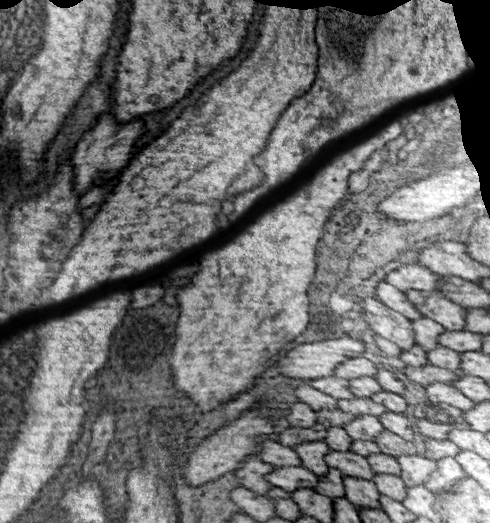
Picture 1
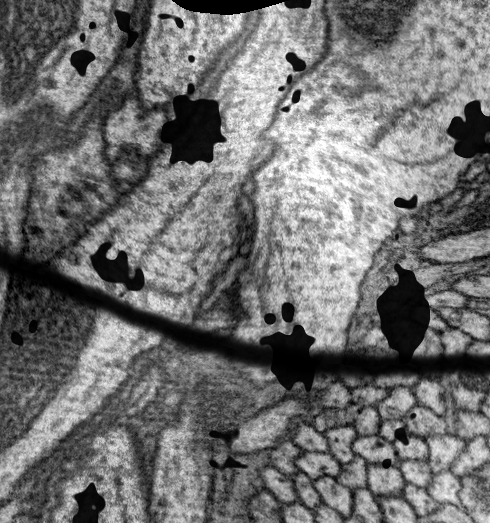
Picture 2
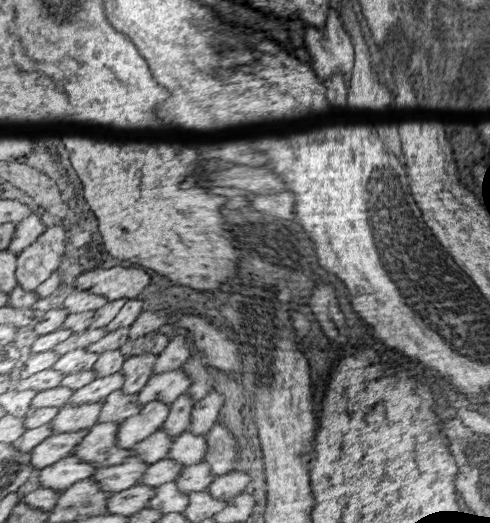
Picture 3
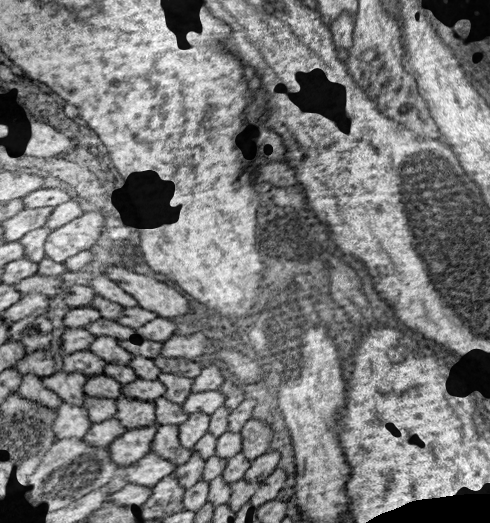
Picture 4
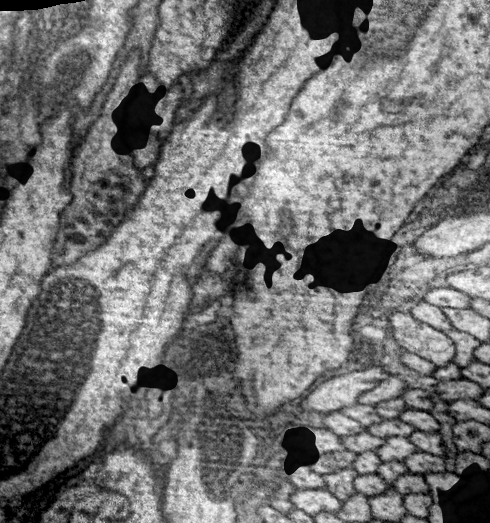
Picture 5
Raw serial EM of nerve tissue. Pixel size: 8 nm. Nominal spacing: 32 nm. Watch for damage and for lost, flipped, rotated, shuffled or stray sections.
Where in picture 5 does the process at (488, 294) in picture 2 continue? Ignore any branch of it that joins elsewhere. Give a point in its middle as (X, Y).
(489, 283)

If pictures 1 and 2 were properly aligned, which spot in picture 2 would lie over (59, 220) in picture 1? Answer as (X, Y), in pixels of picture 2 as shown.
(84, 180)

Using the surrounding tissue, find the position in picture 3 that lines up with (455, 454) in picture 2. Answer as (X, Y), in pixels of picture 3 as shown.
(0, 405)

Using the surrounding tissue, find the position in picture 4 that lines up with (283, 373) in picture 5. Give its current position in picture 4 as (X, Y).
(209, 275)

